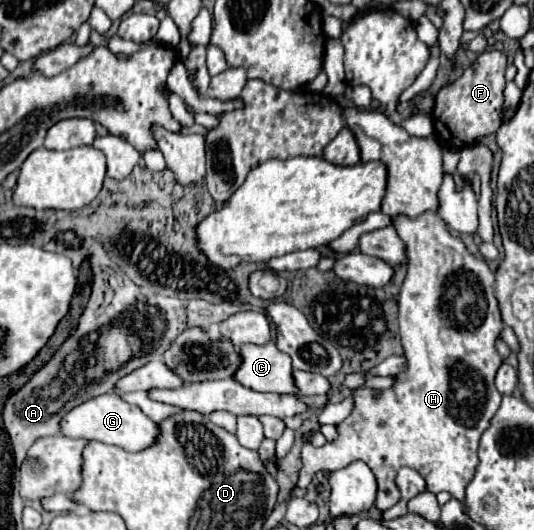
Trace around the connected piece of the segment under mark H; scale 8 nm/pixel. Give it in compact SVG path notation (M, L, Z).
M423 213L417 219L397 217L393 225L405 243L409 257L407 277L399 291L399 329L407 357L407 369L397 375L397 381L391 389L379 391L379 397L375 397L373 389L355 389L355 409L345 421L337 425L339 437L335 441L327 441L317 449L311 443L303 445L303 467L289 499L305 497L307 485L317 471L331 473L351 465L353 461L363 461L377 479L375 505L382 511L394 506L401 498L395 477L403 465L415 467L421 473L427 483L425 491L447 491L451 497L463 503L465 511L469 511L465 507L465 489L473 479L475 465L479 463L479 437L489 427L489 421L501 403L501 395L493 385L493 377L503 361L499 359L499 353L493 345L503 327L497 299L491 289L495 275L489 271L483 259L467 253L461 237L451 235L437 213Z

